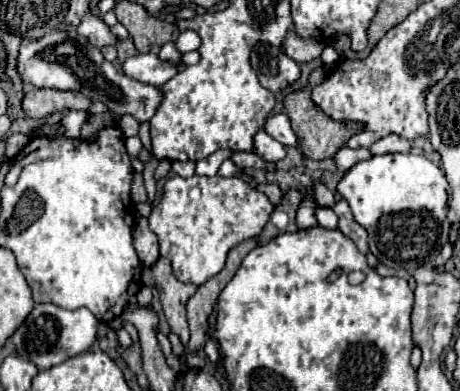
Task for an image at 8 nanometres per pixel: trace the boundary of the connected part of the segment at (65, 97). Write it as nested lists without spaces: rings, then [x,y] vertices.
[[[32,89],[24,95],[22,109],[26,115],[34,119],[44,119],[52,113],[60,113],[64,109],[70,111],[90,111],[90,99],[82,93],[74,91],[54,91],[54,89]]]

